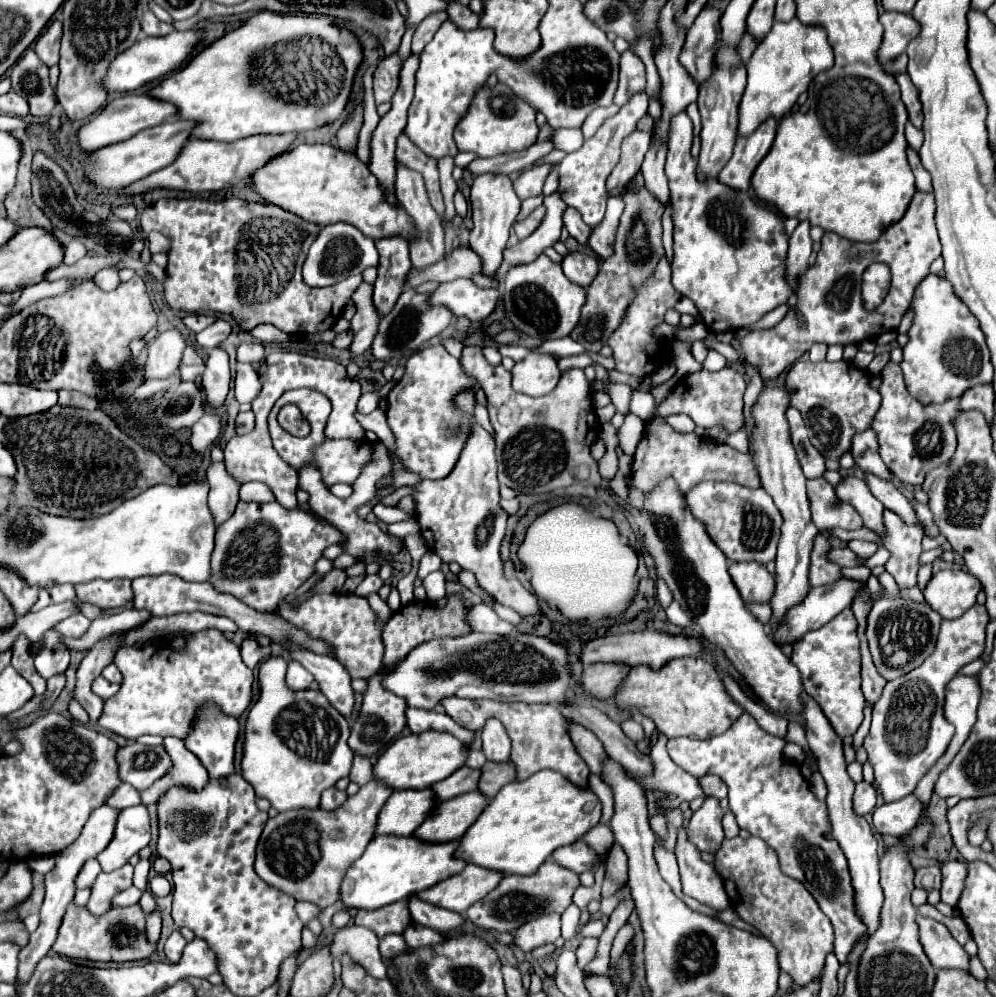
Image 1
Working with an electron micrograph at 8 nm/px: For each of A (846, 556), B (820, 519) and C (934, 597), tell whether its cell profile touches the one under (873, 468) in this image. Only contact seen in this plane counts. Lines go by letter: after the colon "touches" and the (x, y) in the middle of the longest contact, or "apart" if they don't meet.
A: apart
B: apart
C: apart

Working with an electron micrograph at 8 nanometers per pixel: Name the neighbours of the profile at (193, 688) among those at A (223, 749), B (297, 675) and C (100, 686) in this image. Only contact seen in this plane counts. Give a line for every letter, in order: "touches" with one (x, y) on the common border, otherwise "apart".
A: touches (202, 710)
B: apart
C: touches (114, 694)

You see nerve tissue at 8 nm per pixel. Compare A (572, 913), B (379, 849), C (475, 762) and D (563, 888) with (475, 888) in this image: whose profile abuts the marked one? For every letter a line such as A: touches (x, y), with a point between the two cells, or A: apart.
A: apart
B: touches (442, 879)
C: apart
D: touches (484, 896)

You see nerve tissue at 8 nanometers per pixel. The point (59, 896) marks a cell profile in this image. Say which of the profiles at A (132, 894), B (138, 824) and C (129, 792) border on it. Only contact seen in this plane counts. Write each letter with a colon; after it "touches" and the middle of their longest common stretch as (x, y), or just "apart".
A: apart
B: touches (112, 836)
C: touches (114, 807)

